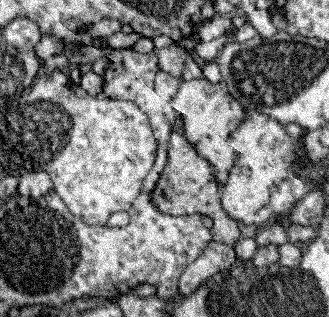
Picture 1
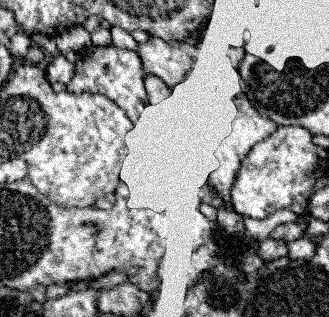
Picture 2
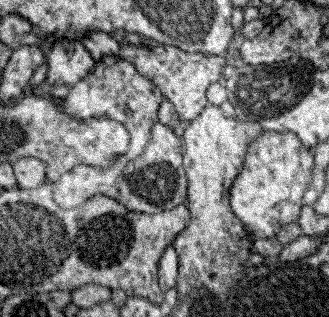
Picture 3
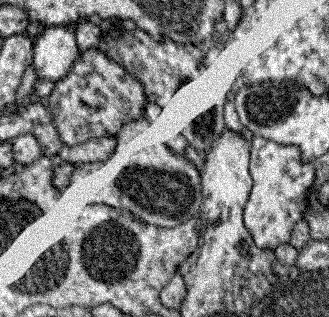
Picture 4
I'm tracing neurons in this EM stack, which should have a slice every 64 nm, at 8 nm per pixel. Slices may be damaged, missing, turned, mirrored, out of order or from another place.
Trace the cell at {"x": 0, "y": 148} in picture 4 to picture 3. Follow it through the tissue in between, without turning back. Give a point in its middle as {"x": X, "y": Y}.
{"x": 5, "y": 174}

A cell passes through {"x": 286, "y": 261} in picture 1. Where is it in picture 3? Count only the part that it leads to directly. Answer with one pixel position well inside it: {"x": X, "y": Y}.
{"x": 305, "y": 247}

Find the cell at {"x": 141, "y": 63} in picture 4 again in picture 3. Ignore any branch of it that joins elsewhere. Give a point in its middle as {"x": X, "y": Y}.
{"x": 181, "y": 77}

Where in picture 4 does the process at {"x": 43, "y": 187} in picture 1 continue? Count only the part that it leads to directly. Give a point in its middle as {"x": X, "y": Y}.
{"x": 26, "y": 148}

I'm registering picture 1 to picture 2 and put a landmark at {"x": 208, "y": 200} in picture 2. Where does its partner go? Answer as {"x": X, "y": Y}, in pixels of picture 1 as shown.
{"x": 203, "y": 204}

